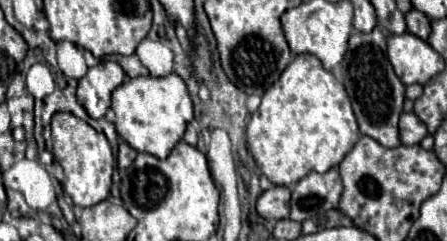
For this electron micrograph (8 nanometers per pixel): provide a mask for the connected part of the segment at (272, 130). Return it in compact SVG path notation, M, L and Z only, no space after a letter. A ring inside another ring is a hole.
M299 54L293 58L281 78L263 94L259 110L247 124L247 142L257 168L277 186L295 186L301 178L305 178L305 174L313 170L325 172L337 166L359 138L361 132L343 84L335 80L335 76L327 72L313 54Z

